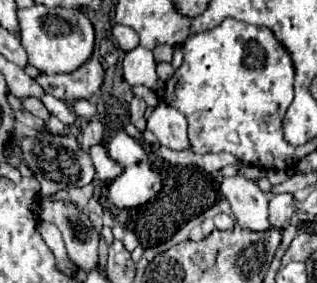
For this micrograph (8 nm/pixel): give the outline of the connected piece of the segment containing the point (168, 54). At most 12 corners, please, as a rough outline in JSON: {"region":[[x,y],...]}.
{"region":[[160,45],[153,50],[156,63],[170,63],[173,47]]}

